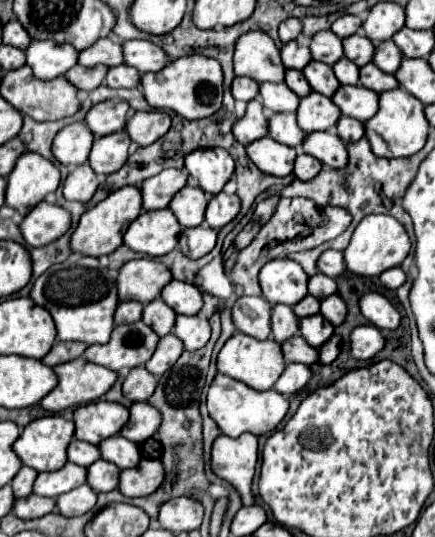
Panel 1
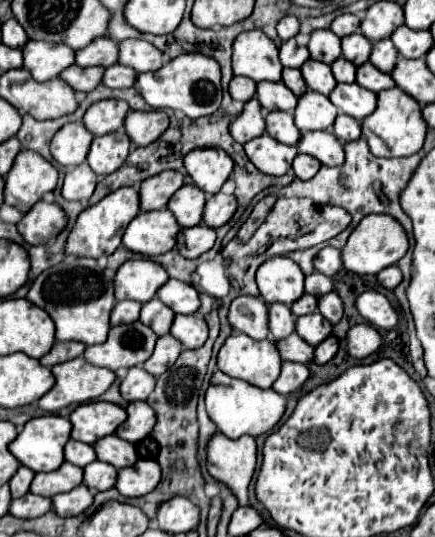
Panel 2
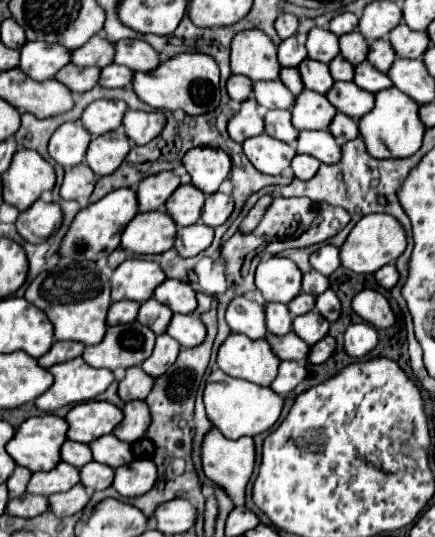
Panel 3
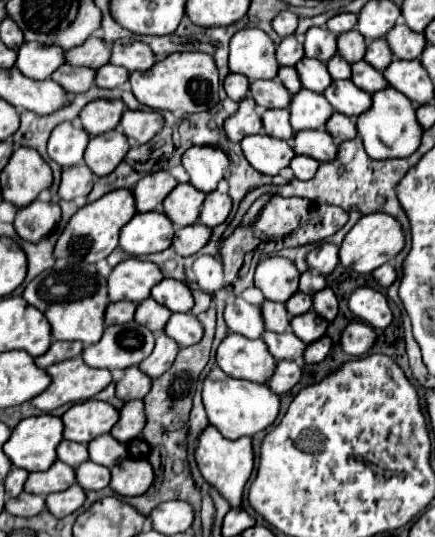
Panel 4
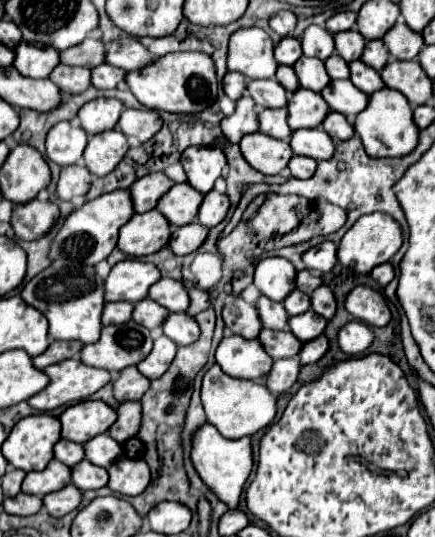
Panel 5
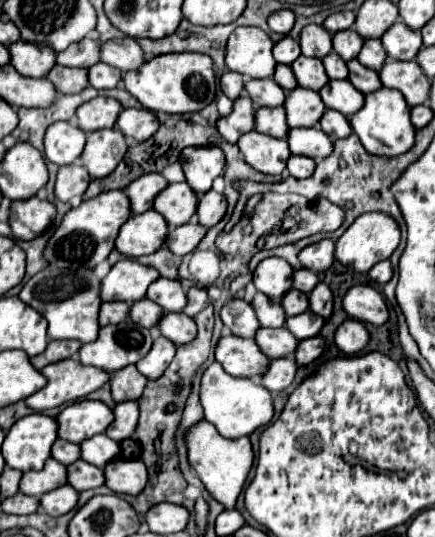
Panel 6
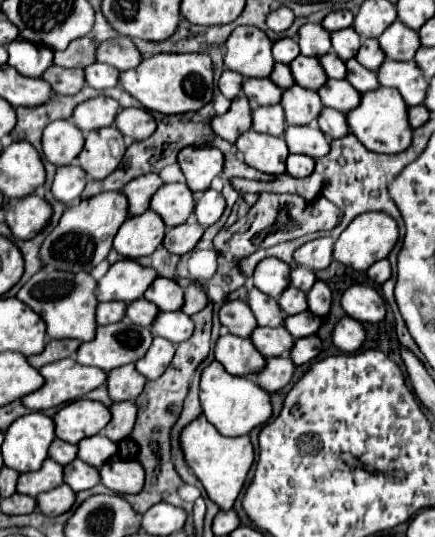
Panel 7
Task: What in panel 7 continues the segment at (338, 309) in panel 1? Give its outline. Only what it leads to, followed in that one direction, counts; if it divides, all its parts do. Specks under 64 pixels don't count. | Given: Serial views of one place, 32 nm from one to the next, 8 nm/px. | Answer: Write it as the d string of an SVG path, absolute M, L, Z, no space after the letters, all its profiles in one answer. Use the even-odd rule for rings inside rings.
M316 282L314 288L308 292L308 308L310 312L314 312L316 316L328 316L332 306L332 292L324 282Z

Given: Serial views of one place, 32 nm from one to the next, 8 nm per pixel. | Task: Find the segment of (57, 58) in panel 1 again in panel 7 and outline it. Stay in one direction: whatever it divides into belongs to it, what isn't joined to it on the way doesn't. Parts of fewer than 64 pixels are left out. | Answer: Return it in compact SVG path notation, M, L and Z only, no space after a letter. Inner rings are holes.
M22 38L8 44L8 54L8 64L14 66L22 76L30 78L40 78L42 72L46 72L46 68L54 64L52 48L46 48L42 44L30 44Z

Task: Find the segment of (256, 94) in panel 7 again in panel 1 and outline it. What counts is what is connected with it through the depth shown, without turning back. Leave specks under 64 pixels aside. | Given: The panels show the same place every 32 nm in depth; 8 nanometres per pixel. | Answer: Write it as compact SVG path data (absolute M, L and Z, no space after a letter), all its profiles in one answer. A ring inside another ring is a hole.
M284 82L260 84L260 98L262 104L272 112L296 112L300 100L300 96L296 96Z

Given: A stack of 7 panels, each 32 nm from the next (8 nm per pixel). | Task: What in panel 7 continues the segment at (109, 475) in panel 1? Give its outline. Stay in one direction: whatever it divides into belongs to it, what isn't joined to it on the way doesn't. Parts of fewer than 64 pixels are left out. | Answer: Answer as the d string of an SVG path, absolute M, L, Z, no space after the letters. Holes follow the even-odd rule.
M76 458L68 466L64 466L64 482L74 492L80 492L80 490L88 490L88 488L100 484L100 476L98 476L96 468L88 466L86 462L82 462L82 460Z

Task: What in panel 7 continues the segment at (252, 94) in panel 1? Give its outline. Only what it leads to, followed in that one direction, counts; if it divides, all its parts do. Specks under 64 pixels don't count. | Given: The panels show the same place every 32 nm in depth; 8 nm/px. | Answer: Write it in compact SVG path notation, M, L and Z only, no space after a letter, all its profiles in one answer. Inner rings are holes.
M224 70L220 76L220 82L218 82L220 92L230 100L234 100L234 96L240 94L242 84L244 84L244 76L238 72L232 72L232 70Z

